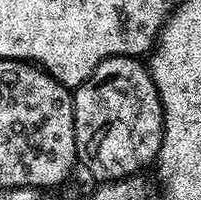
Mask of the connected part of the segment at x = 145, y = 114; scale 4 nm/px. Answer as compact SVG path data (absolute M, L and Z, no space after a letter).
M115 55L98 65L94 73L81 87L75 88L72 96L74 113L74 137L76 138L76 158L79 166L85 167L96 181L126 179L143 172L144 166L151 164L160 152L164 132L164 110L158 97L158 89L152 80L152 72L144 67L139 58Z

